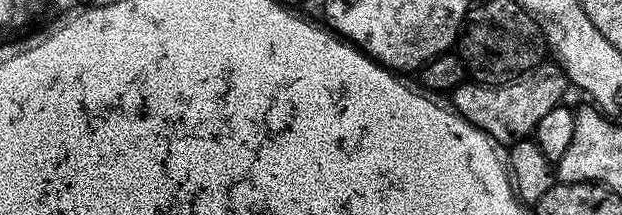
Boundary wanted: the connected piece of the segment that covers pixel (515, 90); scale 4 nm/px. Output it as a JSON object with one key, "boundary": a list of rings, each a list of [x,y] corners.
{"boundary":[[[551,64],[536,65],[499,85],[485,85],[475,79],[465,79],[457,89],[451,90],[451,108],[493,142],[515,143],[531,138],[538,127],[538,119],[543,119],[550,107],[561,104],[565,100],[564,92],[570,89],[568,76],[563,69],[559,64]]]}

